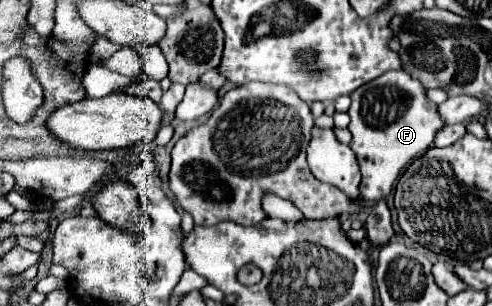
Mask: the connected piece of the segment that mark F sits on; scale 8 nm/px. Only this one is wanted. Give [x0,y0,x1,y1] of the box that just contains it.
[348,70,444,202]

